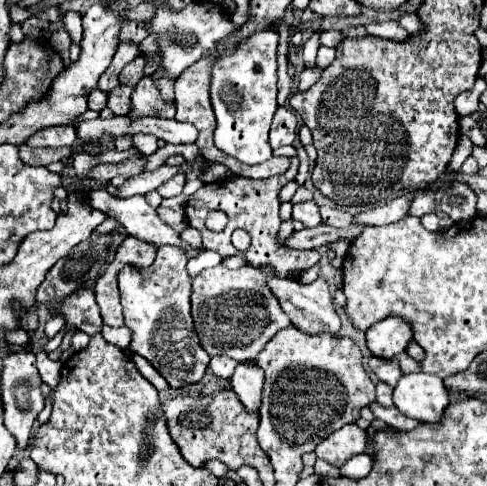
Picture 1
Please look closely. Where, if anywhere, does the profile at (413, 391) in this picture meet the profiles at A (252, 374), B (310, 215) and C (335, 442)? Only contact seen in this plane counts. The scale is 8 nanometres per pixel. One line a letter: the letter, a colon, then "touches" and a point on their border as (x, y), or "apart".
A: apart
B: apart
C: apart

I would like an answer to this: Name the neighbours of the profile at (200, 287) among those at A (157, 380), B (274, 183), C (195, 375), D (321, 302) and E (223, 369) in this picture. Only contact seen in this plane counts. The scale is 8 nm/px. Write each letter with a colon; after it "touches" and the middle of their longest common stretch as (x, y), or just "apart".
A: apart
B: touches (263, 265)
C: touches (193, 322)
D: touches (276, 298)
E: touches (227, 356)

